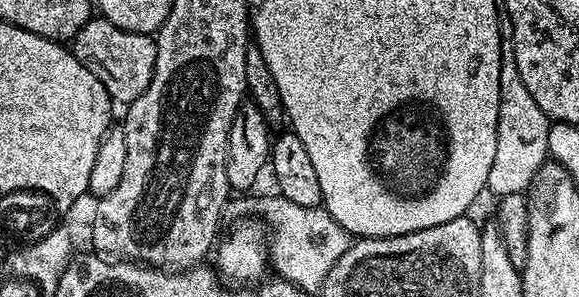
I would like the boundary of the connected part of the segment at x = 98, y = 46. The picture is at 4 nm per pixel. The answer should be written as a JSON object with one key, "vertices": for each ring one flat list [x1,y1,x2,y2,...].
{"vertices":[[91,17,72,40,72,50,76,61,80,61,80,65,84,65,84,69,96,73,96,81,100,81,100,85,104,85,104,89,115,104,122,103,121,105,129,105,132,101,136,101,136,97,140,97,140,93,144,93,148,89,148,85,152,81,152,73,156,69,157,48,158,44,154,35,125,31,101,17]]}

